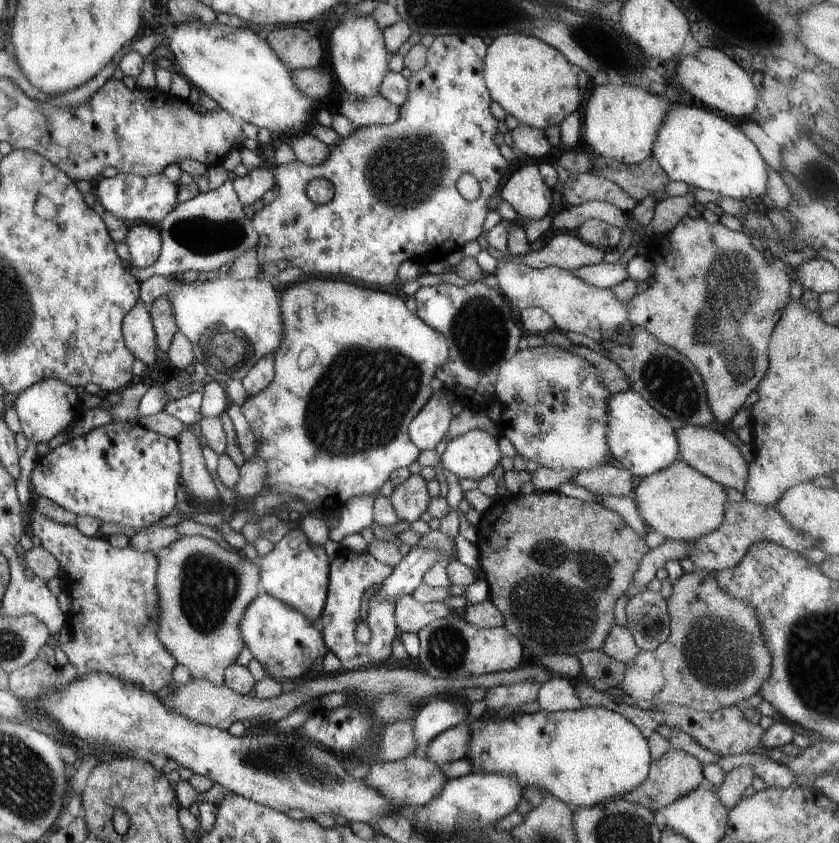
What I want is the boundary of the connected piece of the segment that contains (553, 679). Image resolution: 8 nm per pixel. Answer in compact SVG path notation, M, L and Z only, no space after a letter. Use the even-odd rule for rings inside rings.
M552 675L539 687L536 700L540 708L547 712L581 708L582 702L574 685L574 681Z

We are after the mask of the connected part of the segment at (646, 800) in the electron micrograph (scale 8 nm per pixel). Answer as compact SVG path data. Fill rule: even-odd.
M671 747L659 760L651 762L643 782L639 783L639 786L627 790L625 794L621 794L621 798L627 802L640 804L643 808L655 812L655 810L661 810L684 794L691 792L701 784L701 780L703 780L702 764L694 756Z

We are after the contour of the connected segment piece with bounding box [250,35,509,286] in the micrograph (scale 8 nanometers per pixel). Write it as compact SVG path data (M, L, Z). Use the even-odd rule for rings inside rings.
M439 35L434 37L431 46L426 48L425 66L418 70L413 71L407 81L407 94L405 102L399 106L399 114L391 124L372 124L356 127L353 129L351 135L346 138L339 138L337 146L327 146L329 152L323 162L317 165L306 165L298 160L289 162L281 166L275 165L272 168L271 176L275 180L274 199L270 204L261 208L261 210L254 212L250 222L253 228L258 232L258 240L255 245L255 252L257 254L257 264L259 266L258 276L261 277L261 266L265 262L277 262L277 260L287 260L289 267L299 268L303 275L307 276L339 276L341 278L351 278L351 280L359 280L359 282L369 282L375 286L389 286L393 280L397 280L396 270L397 266L405 260L418 260L420 262L427 262L428 265L434 269L436 266L441 266L443 259L453 252L453 250L460 249L466 242L476 240L481 234L481 227L483 220L490 210L487 208L487 202L492 194L497 192L501 182L505 180L504 174L507 174L509 168L508 160L498 152L498 146L493 142L493 136L497 132L497 120L489 113L489 102L491 102L490 94L484 83L483 69L484 69L484 56L486 46L482 38L477 36L453 36L453 35ZM469 173L471 176L478 180L480 191L479 198L468 201L463 200L457 188L455 188L455 181L459 178L460 174ZM323 176L331 182L334 188L332 198L325 204L314 204L305 195L305 185L313 178Z

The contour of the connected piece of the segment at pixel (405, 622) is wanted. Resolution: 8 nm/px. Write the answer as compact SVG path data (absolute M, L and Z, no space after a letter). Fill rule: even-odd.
M405 595L396 601L394 622L399 632L416 633L436 618L445 618L445 616L458 613L459 611L454 611L443 602L420 603L415 601L411 595Z

